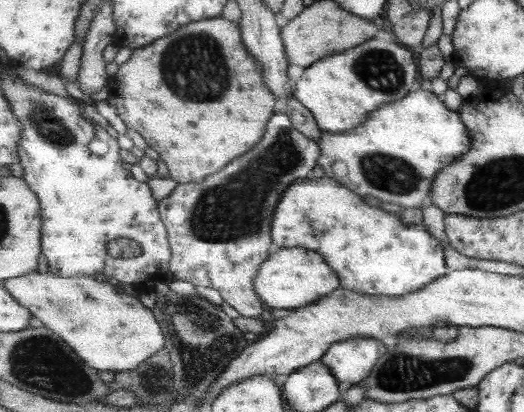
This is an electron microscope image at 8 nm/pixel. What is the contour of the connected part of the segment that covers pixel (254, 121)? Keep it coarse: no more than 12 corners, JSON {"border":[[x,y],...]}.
{"border":[[241,26],[134,48],[110,100],[178,185],[265,137]]}

